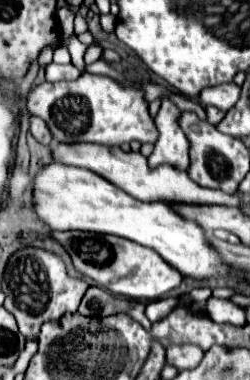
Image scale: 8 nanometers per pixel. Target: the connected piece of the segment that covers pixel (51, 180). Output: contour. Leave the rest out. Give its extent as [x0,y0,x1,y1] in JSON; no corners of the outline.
[33,161,231,279]

